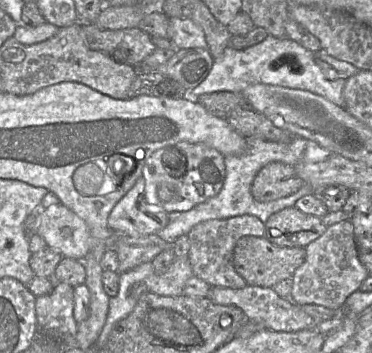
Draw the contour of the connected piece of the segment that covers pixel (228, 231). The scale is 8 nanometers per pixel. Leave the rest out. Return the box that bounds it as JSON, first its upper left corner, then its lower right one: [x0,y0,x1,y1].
[188,215,265,289]

